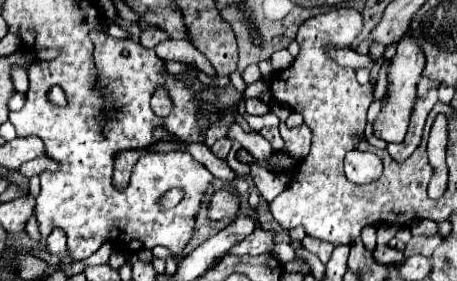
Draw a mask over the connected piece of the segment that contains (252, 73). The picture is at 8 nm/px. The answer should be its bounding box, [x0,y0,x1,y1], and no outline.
[242,64,268,85]

